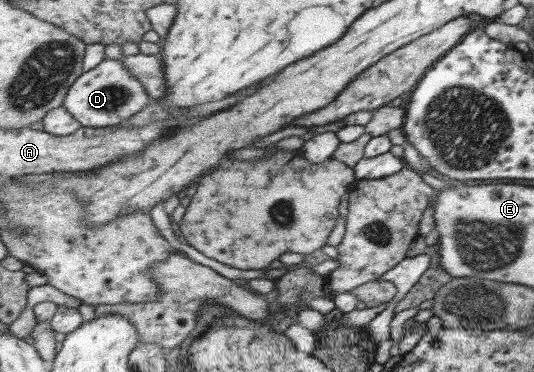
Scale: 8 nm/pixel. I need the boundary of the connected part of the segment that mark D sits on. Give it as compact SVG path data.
M104 59L74 83L64 99L64 106L85 127L119 126L132 115L143 111L153 99L121 59Z

